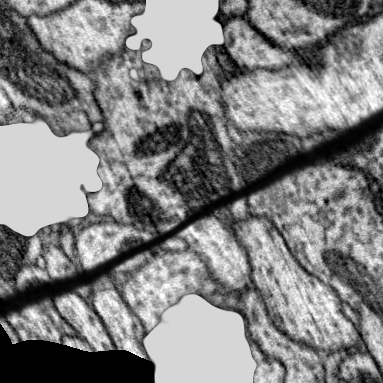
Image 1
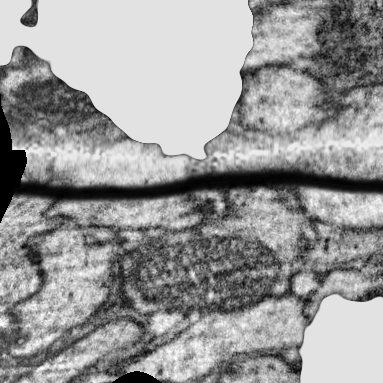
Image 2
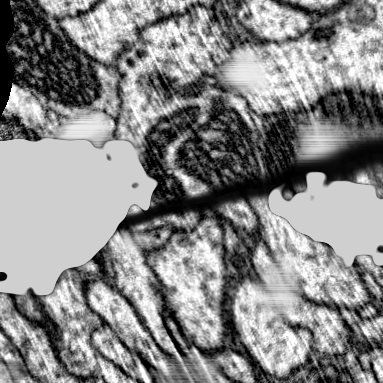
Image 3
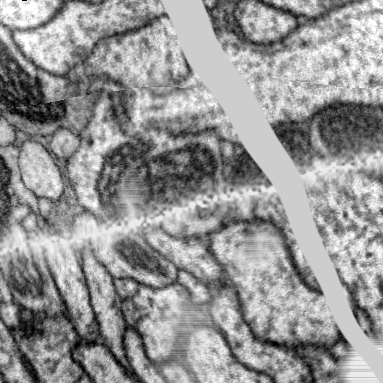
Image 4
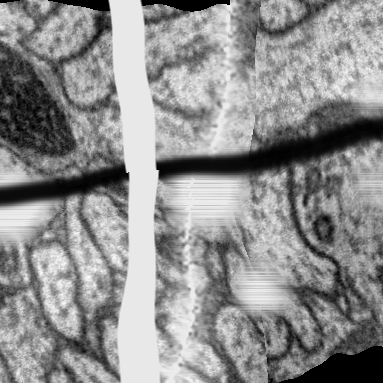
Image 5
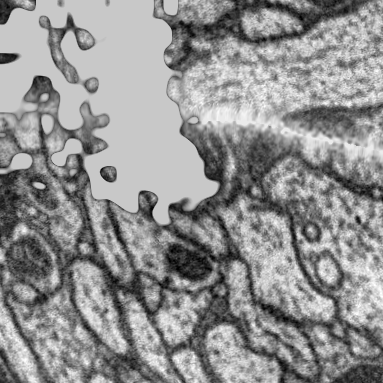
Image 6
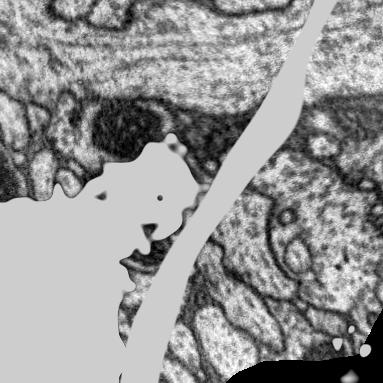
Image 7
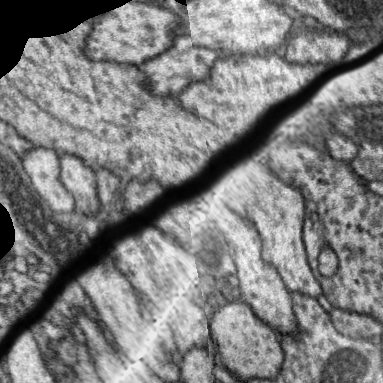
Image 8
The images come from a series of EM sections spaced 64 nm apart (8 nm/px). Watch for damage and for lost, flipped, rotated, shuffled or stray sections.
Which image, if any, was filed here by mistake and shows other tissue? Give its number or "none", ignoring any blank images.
2

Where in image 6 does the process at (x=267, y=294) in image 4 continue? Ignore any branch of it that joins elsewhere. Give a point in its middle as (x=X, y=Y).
(x=265, y=238)

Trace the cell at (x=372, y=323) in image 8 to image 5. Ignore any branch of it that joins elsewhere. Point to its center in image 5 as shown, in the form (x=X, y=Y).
(x=359, y=313)

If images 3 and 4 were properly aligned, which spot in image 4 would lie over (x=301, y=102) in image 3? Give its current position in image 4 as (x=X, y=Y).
(x=300, y=108)

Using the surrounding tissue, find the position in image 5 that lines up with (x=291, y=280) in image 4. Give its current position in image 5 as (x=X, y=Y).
(x=292, y=235)

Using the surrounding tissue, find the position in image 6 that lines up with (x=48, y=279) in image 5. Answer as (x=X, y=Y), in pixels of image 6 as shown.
(x=83, y=285)

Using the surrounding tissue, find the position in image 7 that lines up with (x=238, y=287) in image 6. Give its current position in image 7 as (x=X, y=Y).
(x=212, y=271)

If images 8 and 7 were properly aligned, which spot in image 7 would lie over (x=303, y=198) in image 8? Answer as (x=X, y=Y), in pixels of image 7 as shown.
(x=275, y=201)

